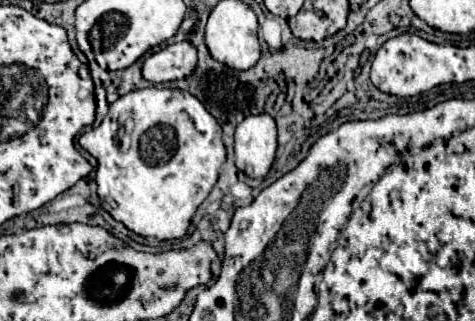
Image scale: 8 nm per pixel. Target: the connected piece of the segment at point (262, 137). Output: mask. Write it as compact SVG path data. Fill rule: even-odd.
M266 114L242 120L234 134L236 168L250 178L264 178L274 162L276 122Z

